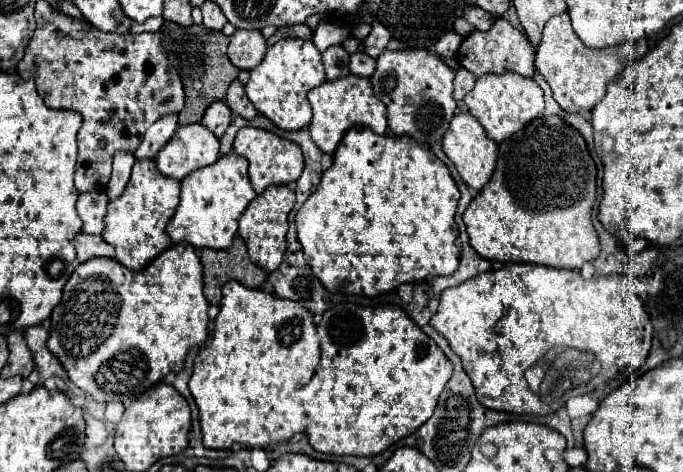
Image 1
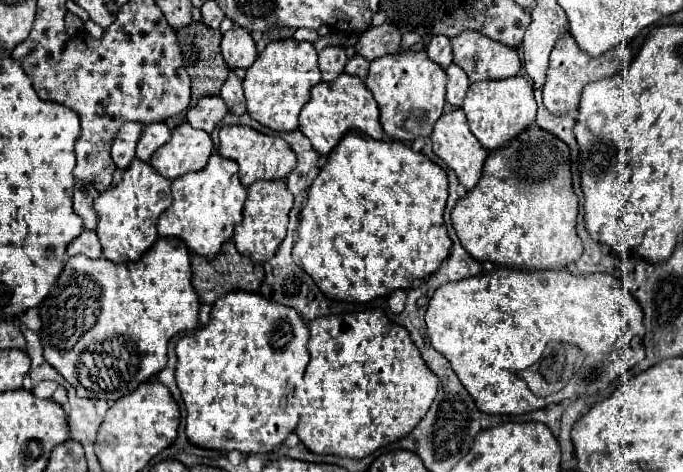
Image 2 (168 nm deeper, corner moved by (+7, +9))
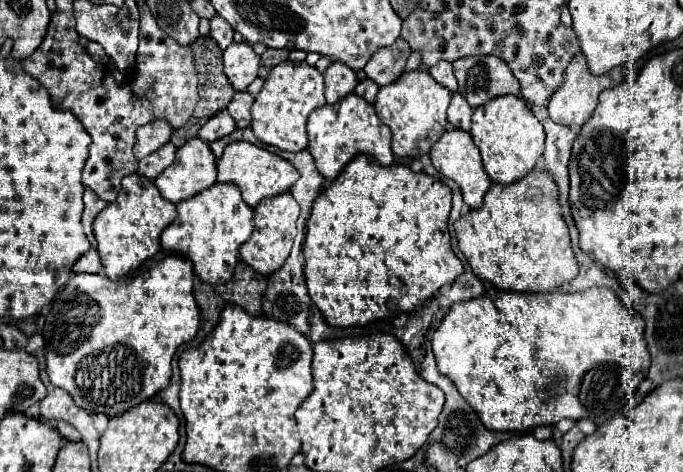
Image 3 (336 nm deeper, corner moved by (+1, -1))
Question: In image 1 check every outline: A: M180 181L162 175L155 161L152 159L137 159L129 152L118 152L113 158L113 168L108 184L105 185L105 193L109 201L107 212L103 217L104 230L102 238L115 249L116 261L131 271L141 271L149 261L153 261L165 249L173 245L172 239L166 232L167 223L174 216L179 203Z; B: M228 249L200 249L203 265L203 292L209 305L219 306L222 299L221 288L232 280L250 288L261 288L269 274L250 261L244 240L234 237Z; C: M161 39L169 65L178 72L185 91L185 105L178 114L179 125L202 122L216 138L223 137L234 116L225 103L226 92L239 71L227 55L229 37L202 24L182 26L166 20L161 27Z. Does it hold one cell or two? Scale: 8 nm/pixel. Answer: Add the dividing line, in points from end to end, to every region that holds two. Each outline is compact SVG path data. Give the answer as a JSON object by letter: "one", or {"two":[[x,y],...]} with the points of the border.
{"A":{"two":[[136,158],[121,194],[109,202]]},"B":"one","C":{"two":[[224,100],[215,100],[203,113],[202,121]]}}

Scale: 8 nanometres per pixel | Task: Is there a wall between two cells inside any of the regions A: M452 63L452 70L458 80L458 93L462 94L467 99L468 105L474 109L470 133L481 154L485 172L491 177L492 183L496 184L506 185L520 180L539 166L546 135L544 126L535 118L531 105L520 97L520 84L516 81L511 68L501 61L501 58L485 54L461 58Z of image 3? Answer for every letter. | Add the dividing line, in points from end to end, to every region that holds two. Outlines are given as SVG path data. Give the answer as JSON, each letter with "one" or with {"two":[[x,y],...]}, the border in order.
{"A":{"two":[[519,95],[513,93],[499,95],[485,101],[474,109]]}}

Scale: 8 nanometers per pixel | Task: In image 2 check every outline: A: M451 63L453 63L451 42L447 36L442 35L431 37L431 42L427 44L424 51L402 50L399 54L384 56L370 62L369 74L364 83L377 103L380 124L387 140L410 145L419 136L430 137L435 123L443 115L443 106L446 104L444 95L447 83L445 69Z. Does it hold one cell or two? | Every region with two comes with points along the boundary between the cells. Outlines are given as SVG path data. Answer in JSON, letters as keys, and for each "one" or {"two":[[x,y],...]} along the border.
{"A":{"two":[[424,50],[435,63],[444,69]]}}

